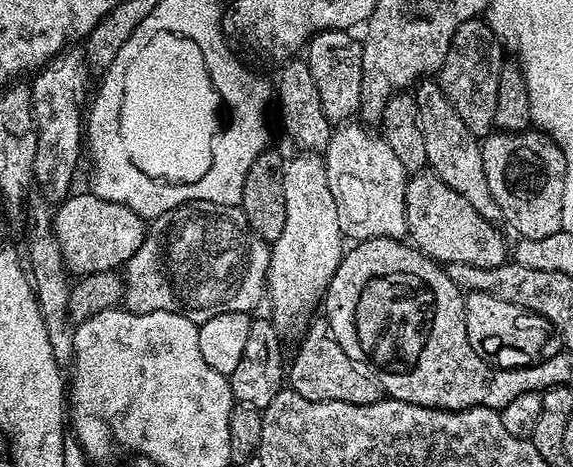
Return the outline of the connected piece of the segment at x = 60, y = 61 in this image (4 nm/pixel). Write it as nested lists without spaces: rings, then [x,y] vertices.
[[[66,49],[45,64],[32,76],[31,101],[33,116],[37,122],[37,144],[33,183],[40,198],[56,205],[70,194],[73,174],[77,171],[77,157],[83,153],[83,107],[86,102],[85,85],[91,76],[85,56],[80,50]]]

